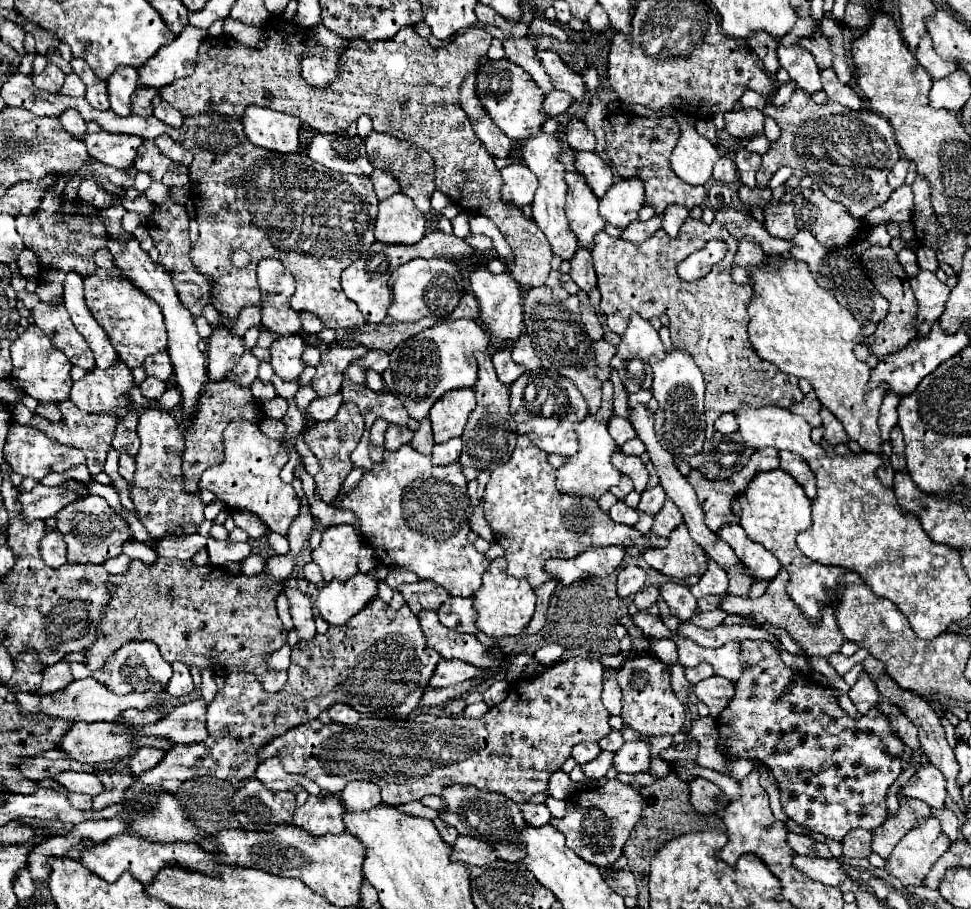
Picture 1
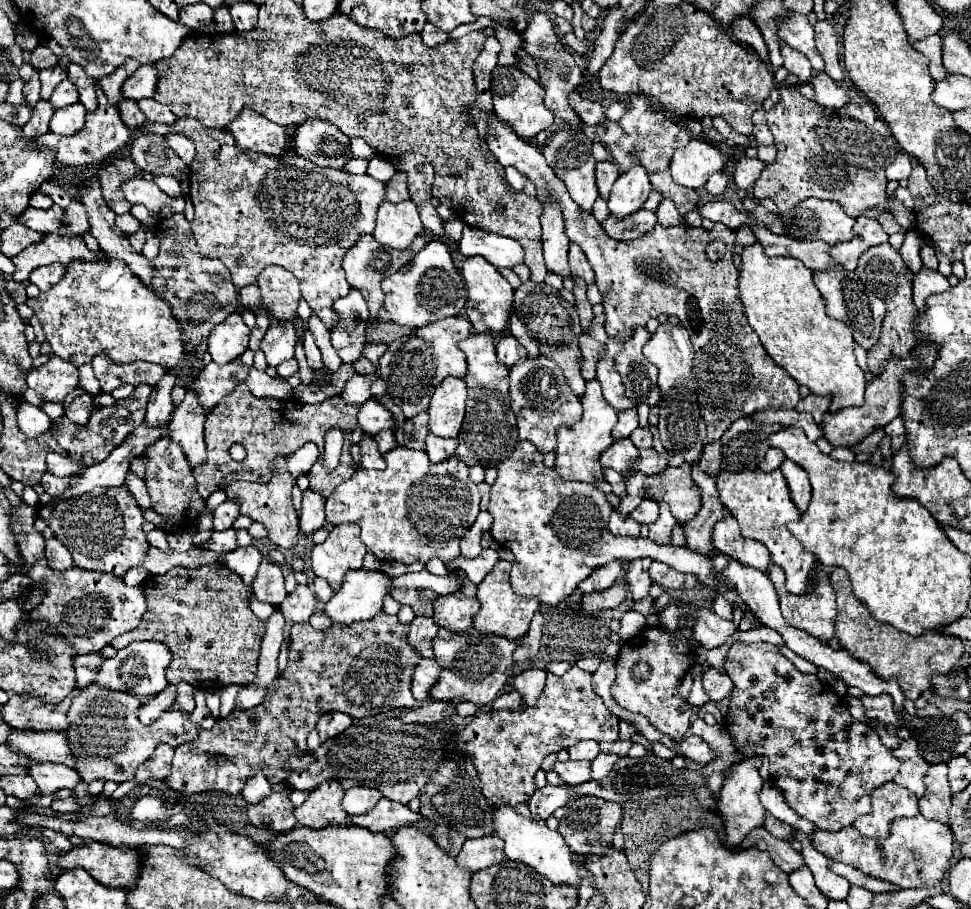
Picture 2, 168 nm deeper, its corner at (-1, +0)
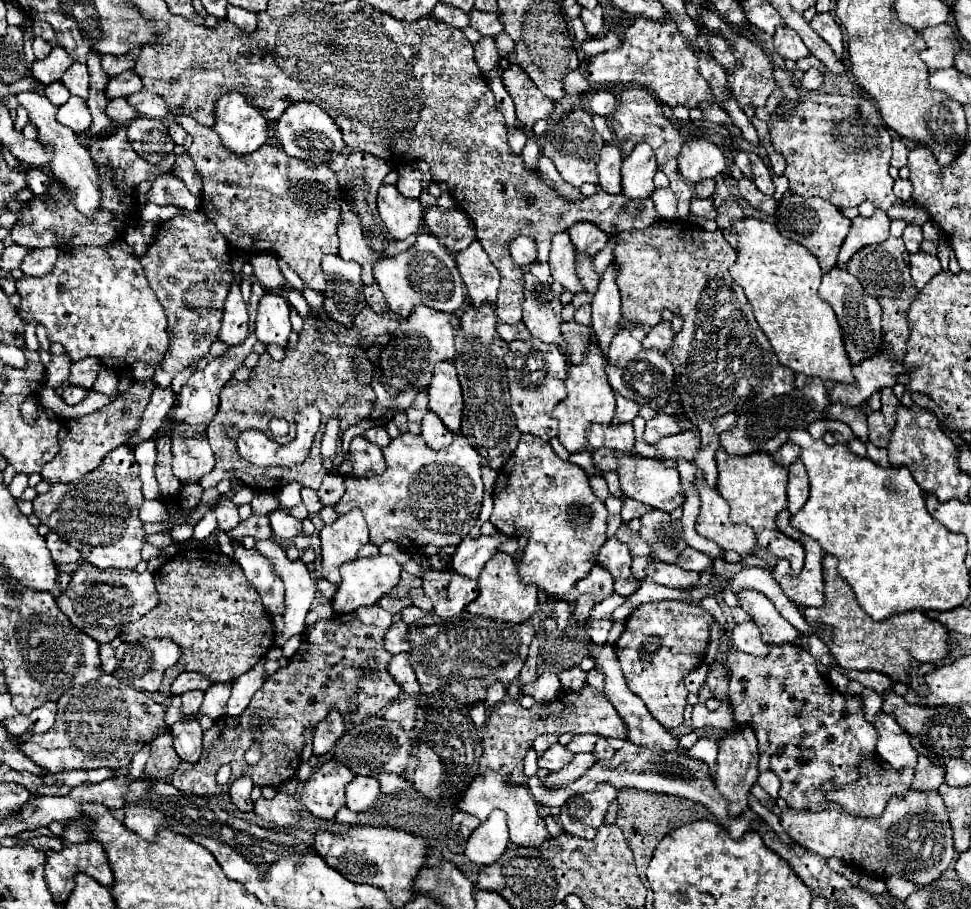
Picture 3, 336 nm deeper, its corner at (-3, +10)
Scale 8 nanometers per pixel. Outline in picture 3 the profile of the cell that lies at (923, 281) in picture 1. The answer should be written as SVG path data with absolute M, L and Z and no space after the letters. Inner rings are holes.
M918 250L916 254L910 254L908 266L910 266L910 274L912 274L912 280L918 290L922 290L932 280L932 276L936 276L936 272L942 270L938 258L932 254L926 254L922 250Z

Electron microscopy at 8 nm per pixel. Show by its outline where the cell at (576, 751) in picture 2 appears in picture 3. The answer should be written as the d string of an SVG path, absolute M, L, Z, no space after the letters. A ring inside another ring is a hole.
M578 734L570 740L570 744L566 746L572 754L578 754L578 752L592 752L594 746L596 746L596 740L598 736L596 734Z

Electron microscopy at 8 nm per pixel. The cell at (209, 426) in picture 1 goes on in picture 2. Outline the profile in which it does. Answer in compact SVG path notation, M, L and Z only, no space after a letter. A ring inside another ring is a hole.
M242 382L238 384L238 388L226 394L206 416L204 436L208 446L208 458L204 464L192 470L196 478L196 488L202 498L208 498L214 490L220 488L222 482L236 482L236 480L266 482L266 478L270 478L270 466L276 456L288 456L306 442L314 442L320 450L324 450L324 436L328 434L330 428L338 426L344 432L344 448L342 448L340 464L336 466L334 472L326 472L322 458L318 458L318 462L310 470L310 488L322 494L324 498L328 498L336 486L350 480L352 474L356 472L350 454L352 448L350 436L352 430L356 428L356 414L358 414L358 406L346 404L340 396L334 396L322 404L302 404L296 398L288 398L288 400L256 398ZM234 442L246 446L246 450L252 454L252 462L234 462L230 458L228 448Z

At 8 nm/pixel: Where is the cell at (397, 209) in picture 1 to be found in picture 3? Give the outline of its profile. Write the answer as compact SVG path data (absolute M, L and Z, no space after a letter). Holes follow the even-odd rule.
M382 184L378 190L378 212L388 232L396 240L404 240L410 234L416 234L422 224L420 202L400 196L398 188L390 184Z

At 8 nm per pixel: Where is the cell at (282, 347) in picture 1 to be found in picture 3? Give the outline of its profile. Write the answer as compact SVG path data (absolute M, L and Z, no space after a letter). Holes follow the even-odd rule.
M266 292L258 304L256 318L256 338L264 344L286 346L290 336L290 318L288 318L288 302L278 292Z

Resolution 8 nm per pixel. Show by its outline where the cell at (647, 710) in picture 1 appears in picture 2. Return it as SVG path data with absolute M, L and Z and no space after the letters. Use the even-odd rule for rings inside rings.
M644 628L622 644L616 660L618 676L612 686L612 696L622 708L646 716L658 732L680 742L690 728L694 710L678 696L678 682L694 662L696 654L686 642L680 640L680 644L670 644L670 634L662 628Z

